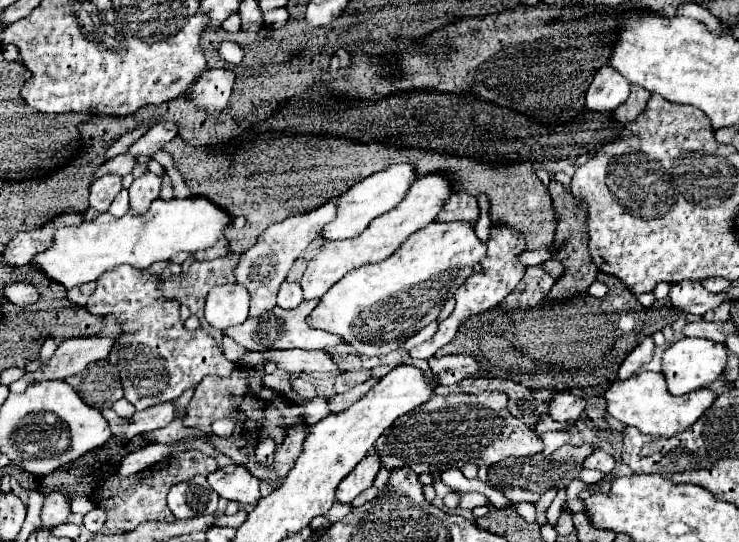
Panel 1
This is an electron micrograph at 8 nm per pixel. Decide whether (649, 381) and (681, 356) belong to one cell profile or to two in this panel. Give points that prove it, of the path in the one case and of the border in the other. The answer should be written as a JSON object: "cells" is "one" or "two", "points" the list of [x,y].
{"cells":"two","points":[[662,372],[665,374],[667,390],[675,396],[690,394],[695,390],[710,387]]}

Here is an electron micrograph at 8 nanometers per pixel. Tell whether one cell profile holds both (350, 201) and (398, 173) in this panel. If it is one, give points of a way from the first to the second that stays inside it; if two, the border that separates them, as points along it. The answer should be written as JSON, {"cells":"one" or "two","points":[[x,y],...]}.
{"cells":"one","points":[[371,190]]}

